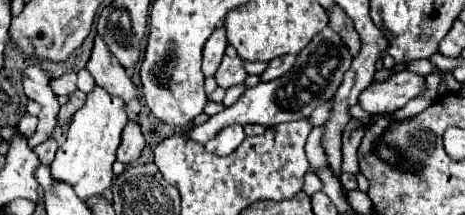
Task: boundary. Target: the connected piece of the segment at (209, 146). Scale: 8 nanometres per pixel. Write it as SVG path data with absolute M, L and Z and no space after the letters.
M226 126L226 130L218 132L214 138L210 138L210 142L206 142L206 150L214 152L218 156L228 156L232 154L238 144L244 140L244 130L242 126Z

